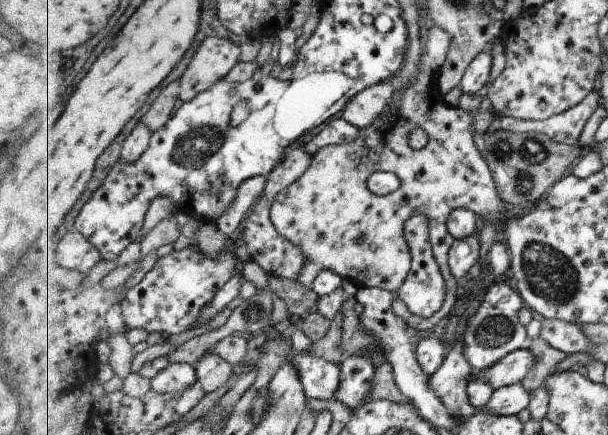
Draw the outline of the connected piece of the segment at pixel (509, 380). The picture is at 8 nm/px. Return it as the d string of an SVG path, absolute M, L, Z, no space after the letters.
M517 349L485 370L473 370L469 380L487 380L495 390L521 383L535 366L535 356L529 350Z

